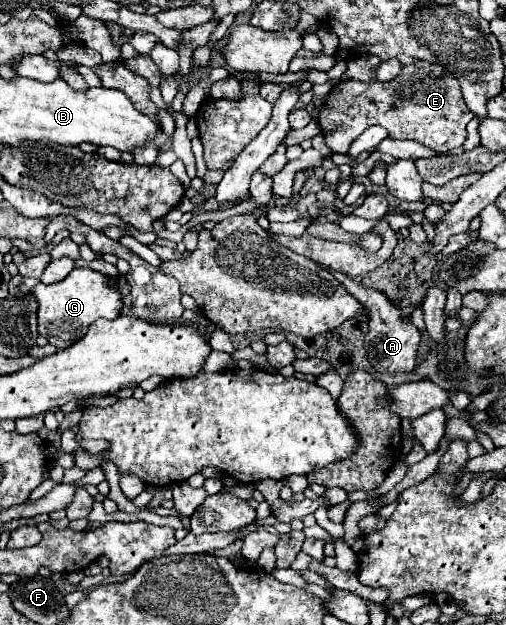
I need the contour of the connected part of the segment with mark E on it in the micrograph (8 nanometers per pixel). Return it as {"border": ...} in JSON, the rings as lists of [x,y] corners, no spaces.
{"border":[[[418,61],[404,65],[400,75],[388,83],[340,81],[332,87],[318,113],[326,145],[332,153],[348,153],[352,141],[372,125],[382,125],[390,139],[412,139],[438,153],[450,153],[466,141],[466,125],[472,113],[464,107],[460,83],[440,65]]]}

